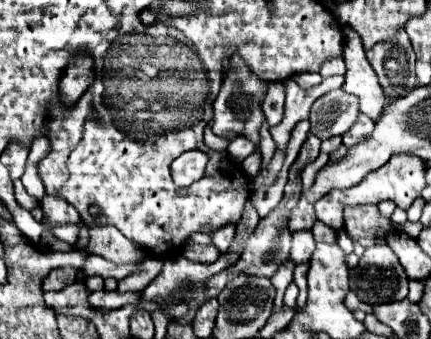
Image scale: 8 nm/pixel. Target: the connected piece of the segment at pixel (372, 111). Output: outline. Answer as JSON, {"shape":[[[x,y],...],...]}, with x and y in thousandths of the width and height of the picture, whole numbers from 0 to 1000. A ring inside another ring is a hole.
{"shape":[[[798,77],[798,136],[803,136],[798,147],[803,242],[794,260],[831,283],[840,336],[849,336],[863,354],[877,354],[891,319],[886,254],[877,254],[868,201],[849,177],[835,100],[812,77]]]}

